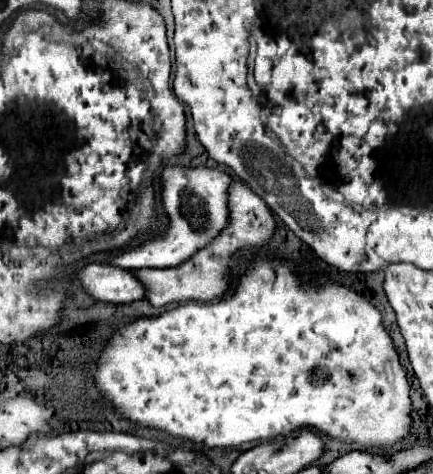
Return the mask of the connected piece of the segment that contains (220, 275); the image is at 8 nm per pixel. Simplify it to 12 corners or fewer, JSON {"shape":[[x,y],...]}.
{"shape":[[236,180],[230,224],[176,268],[136,270],[156,308],[228,292],[240,250],[268,246],[276,222]]}

